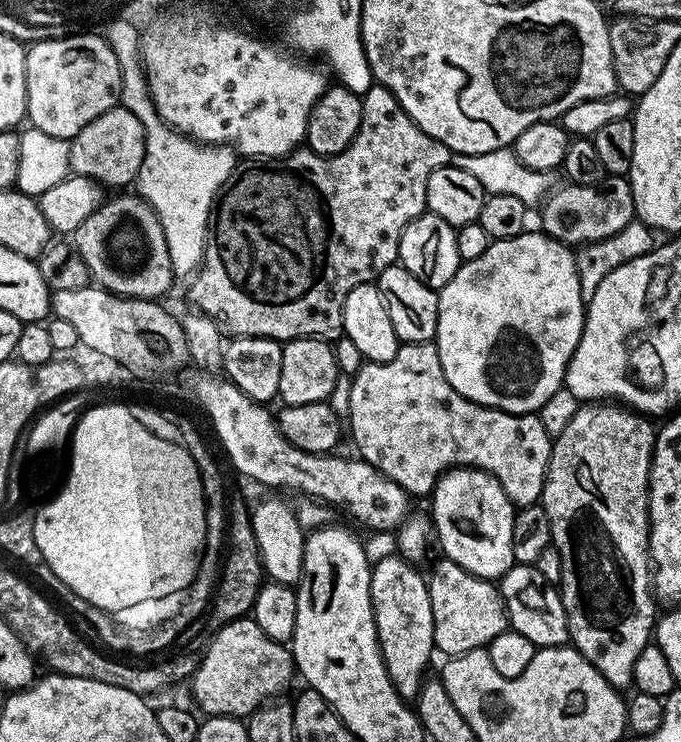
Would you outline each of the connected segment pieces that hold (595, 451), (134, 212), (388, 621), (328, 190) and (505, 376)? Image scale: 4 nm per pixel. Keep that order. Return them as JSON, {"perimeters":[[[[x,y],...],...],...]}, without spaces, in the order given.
{"perimeters":[[[[584,402],[574,418],[570,418],[570,426],[562,430],[560,436],[555,437],[552,446],[552,457],[548,463],[548,478],[544,482],[544,494],[542,503],[546,514],[550,518],[550,530],[552,531],[552,547],[558,550],[562,558],[562,578],[558,585],[560,601],[568,615],[568,635],[571,643],[606,678],[610,686],[617,690],[631,689],[633,687],[632,675],[634,674],[634,662],[638,662],[638,654],[653,639],[654,629],[658,619],[657,601],[654,599],[654,585],[650,579],[650,557],[648,554],[648,475],[652,465],[652,448],[656,445],[657,425],[649,417],[632,411],[627,406],[621,406],[616,402]]],[[[124,194],[113,195],[116,196],[113,200],[112,197],[105,199],[104,203],[100,205],[100,208],[94,210],[94,214],[90,214],[90,218],[86,218],[86,222],[82,222],[82,226],[76,228],[74,233],[76,249],[78,250],[78,254],[82,254],[82,262],[86,262],[89,277],[91,277],[99,287],[106,289],[108,292],[112,292],[115,296],[128,296],[131,300],[156,300],[174,283],[172,263],[170,262],[170,250],[166,246],[166,234],[162,230],[162,222],[156,217],[156,212],[149,206],[147,200],[136,194],[133,194],[133,196],[120,195]]],[[[399,554],[384,556],[380,561],[372,564],[370,578],[370,598],[372,599],[372,613],[376,623],[376,637],[380,643],[380,653],[384,659],[386,670],[390,674],[396,693],[405,698],[415,698],[420,692],[420,686],[426,679],[424,671],[434,657],[434,614],[430,610],[430,594],[425,573],[420,573],[415,563],[409,562]]],[[[374,86],[363,93],[364,109],[362,122],[356,131],[356,137],[337,156],[320,156],[307,146],[301,146],[287,156],[279,158],[252,158],[247,162],[237,163],[230,178],[220,187],[216,196],[216,203],[212,206],[212,219],[208,221],[208,237],[204,243],[204,263],[196,269],[191,277],[192,285],[188,288],[188,296],[195,307],[206,313],[229,337],[265,336],[271,340],[287,342],[317,336],[320,340],[335,342],[344,336],[344,303],[346,294],[354,290],[354,286],[371,284],[379,281],[382,270],[397,263],[400,255],[400,239],[402,230],[414,218],[423,216],[428,206],[428,183],[430,174],[434,170],[449,167],[453,152],[442,142],[430,138],[416,123],[402,110],[402,106],[390,94],[390,90],[383,86]]],[[[526,230],[514,238],[493,240],[489,243],[486,254],[461,263],[454,278],[450,278],[450,282],[446,282],[446,286],[439,289],[438,330],[434,341],[438,350],[438,358],[442,362],[442,370],[446,374],[446,382],[450,382],[450,386],[454,386],[454,390],[458,390],[458,394],[462,394],[487,408],[501,408],[504,412],[519,412],[521,414],[535,413],[554,393],[561,391],[568,363],[582,338],[586,315],[586,293],[580,289],[573,249],[569,245],[563,244],[561,240],[555,240],[553,236],[545,236],[543,231],[532,231]]]]}

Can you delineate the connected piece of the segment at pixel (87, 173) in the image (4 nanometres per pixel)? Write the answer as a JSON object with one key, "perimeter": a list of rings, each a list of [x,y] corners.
{"perimeter":[[[117,106],[94,118],[90,126],[82,126],[82,130],[72,137],[68,149],[70,169],[75,175],[96,180],[109,189],[120,190],[123,184],[131,185],[140,172],[144,157],[144,127],[133,112]]]}

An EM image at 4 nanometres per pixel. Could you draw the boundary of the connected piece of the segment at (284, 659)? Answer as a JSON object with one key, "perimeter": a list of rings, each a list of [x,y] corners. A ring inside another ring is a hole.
{"perimeter":[[[251,618],[223,624],[215,629],[214,635],[190,677],[195,707],[201,713],[204,711],[205,717],[247,718],[260,709],[261,704],[283,697],[280,695],[291,686],[297,671],[291,651],[281,641],[266,638]]]}

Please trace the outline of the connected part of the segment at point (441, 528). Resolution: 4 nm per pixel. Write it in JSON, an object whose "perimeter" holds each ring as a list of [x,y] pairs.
{"perimeter":[[[451,468],[449,472],[443,472],[436,485],[432,487],[430,501],[432,500],[432,512],[430,519],[434,529],[435,539],[440,539],[440,548],[443,559],[450,562],[458,562],[462,570],[466,570],[471,576],[477,576],[483,580],[499,581],[501,576],[510,570],[516,563],[514,558],[514,518],[517,507],[510,502],[506,490],[488,472],[480,468]]]}

